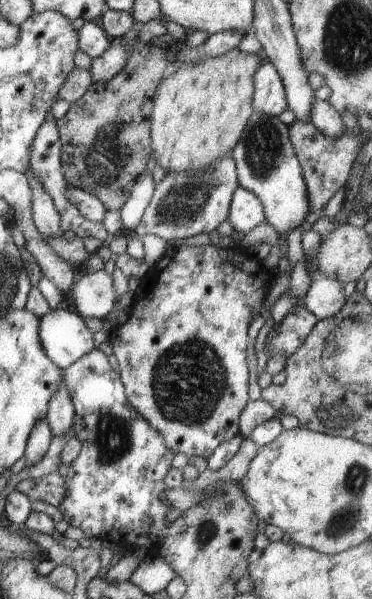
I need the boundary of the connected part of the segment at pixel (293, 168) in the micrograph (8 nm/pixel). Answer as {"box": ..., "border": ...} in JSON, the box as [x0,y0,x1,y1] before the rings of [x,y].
{"box":[231,110,311,236],"border":[[[253,110],[253,114],[250,116],[239,142],[232,148],[231,154],[237,167],[239,186],[257,195],[263,203],[264,222],[272,225],[280,236],[289,235],[296,227],[300,227],[311,209],[303,171],[289,138],[289,126],[282,123],[278,116],[267,116]]]}

